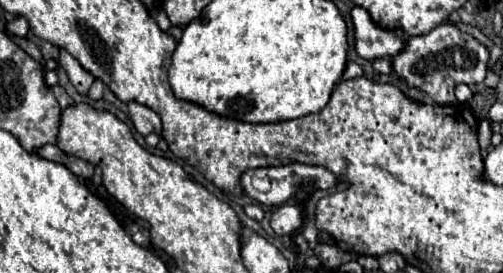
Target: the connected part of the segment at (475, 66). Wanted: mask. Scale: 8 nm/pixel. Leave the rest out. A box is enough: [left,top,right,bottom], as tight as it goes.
[391,23,487,105]

